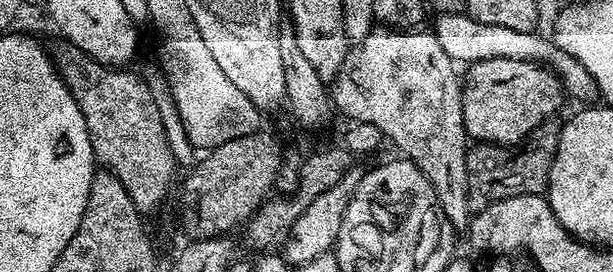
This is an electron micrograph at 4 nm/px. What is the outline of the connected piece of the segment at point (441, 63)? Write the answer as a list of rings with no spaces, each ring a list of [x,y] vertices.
[[[372,30],[351,48],[348,58],[344,60],[344,67],[334,80],[330,98],[335,110],[339,114],[341,111],[348,121],[378,125],[385,140],[393,143],[401,156],[411,159],[412,164],[430,181],[438,197],[438,205],[442,205],[442,213],[446,213],[453,228],[464,229],[470,222],[466,169],[470,140],[462,121],[462,75],[456,60],[446,53],[446,49],[442,49],[435,33],[424,30]]]

